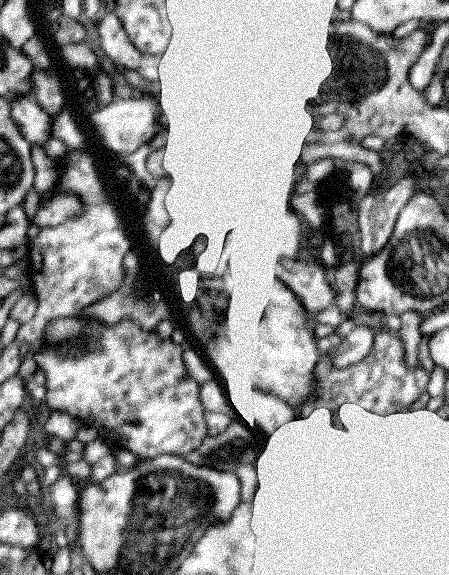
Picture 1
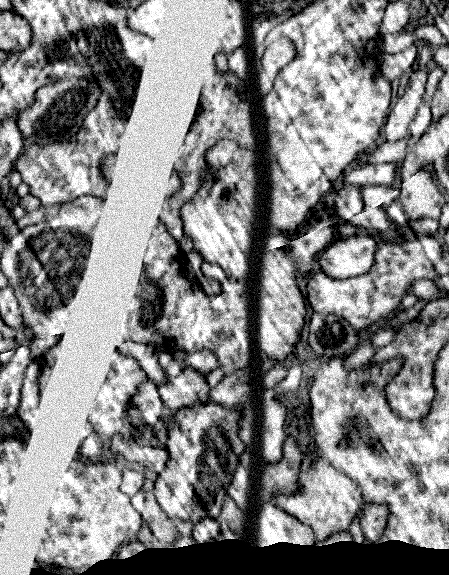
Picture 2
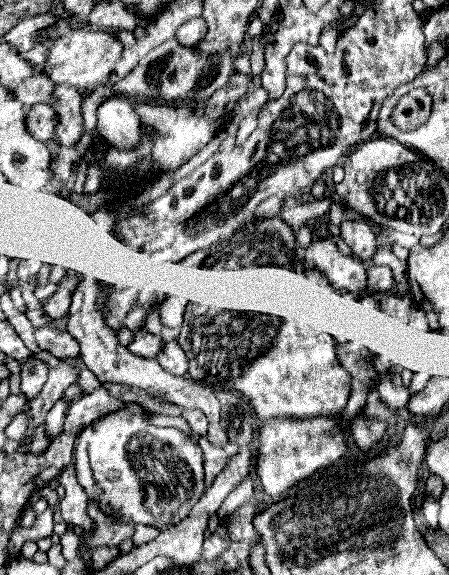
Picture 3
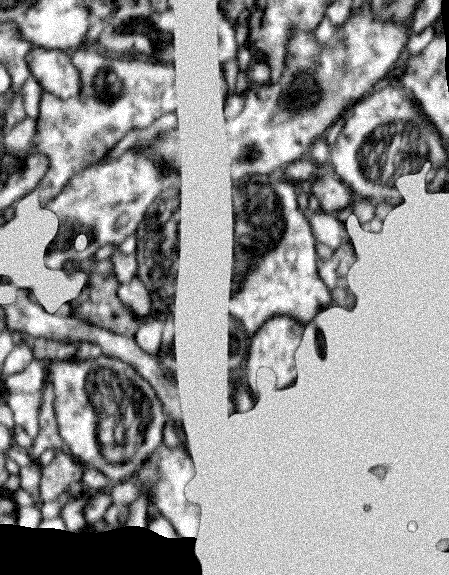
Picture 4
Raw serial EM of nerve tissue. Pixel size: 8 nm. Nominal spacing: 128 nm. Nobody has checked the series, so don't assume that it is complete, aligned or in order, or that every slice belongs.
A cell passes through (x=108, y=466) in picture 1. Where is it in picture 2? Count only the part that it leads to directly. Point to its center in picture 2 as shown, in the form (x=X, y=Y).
(x=204, y=362)

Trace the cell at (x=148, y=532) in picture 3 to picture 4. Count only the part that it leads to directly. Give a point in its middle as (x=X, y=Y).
(x=93, y=481)

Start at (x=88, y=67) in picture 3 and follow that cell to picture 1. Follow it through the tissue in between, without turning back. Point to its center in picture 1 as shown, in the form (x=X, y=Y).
(x=124, y=127)

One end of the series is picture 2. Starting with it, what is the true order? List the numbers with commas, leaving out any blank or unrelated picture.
2, 1, 4, 3

